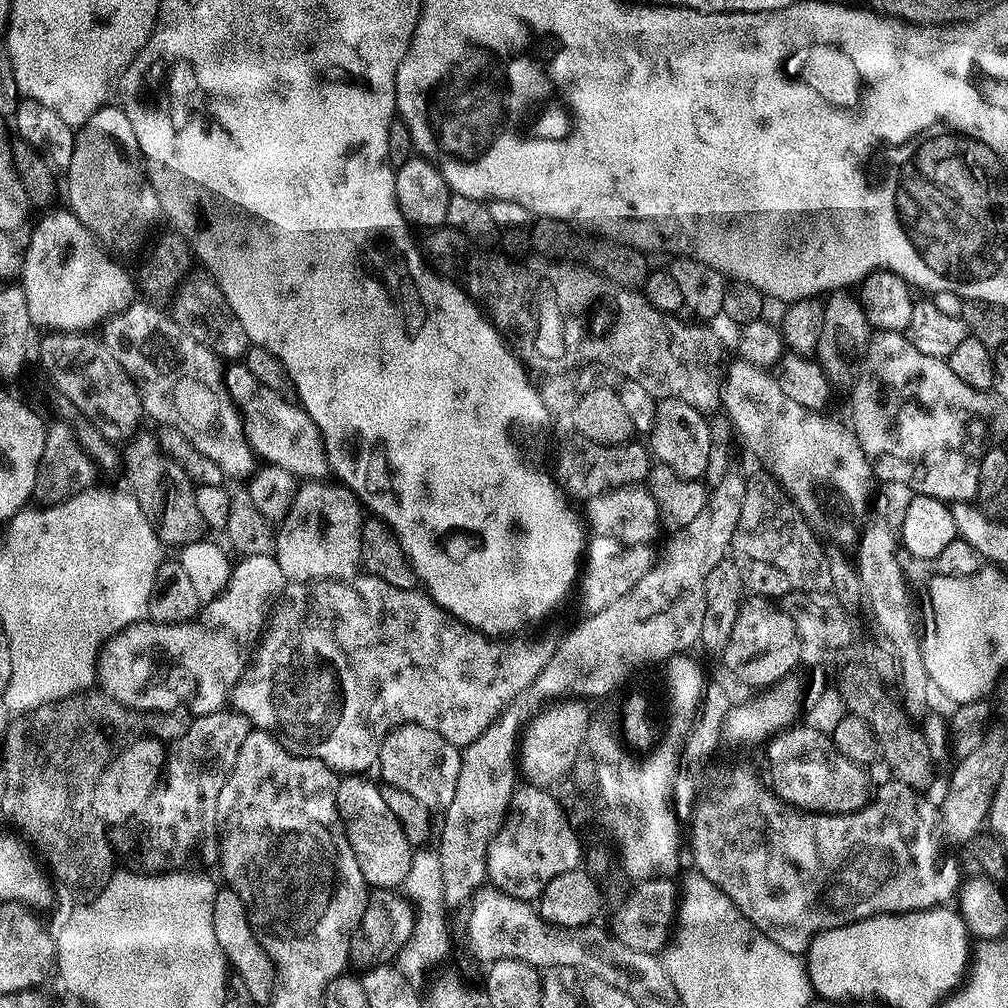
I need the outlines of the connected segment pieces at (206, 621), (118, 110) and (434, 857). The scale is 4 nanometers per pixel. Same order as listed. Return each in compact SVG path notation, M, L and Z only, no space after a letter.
M275 555L246 556L239 562L241 564L237 563L232 569L232 583L223 596L203 605L195 620L186 624L156 624L145 618L109 637L96 659L99 691L141 713L184 709L198 717L221 711L229 703L232 687L240 681L250 663L264 630L266 614L275 608L286 587L282 566L278 566Z
M109 106L98 110L94 118L90 118L78 129L74 142L74 154L70 158L66 176L68 176L67 207L109 253L121 252L122 255L128 256L131 252L138 251L144 243L145 245L149 243L148 235L151 234L152 227L156 223L161 223L162 213L158 194L154 194L154 186L150 186L144 170L138 138L134 138L130 118L126 118L123 107Z
M420 846L412 853L410 874L406 874L402 885L403 895L416 911L416 921L410 938L400 953L396 955L394 966L406 978L406 982L423 985L424 974L448 952L448 912L444 899L444 883L442 882L442 862L439 851L431 847Z

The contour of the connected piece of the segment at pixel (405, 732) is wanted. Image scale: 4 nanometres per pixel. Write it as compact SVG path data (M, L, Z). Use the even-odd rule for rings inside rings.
M403 724L388 733L382 742L378 761L379 779L384 784L406 790L431 810L445 810L454 801L458 787L461 753L461 749L446 742L442 734L426 730L426 726Z

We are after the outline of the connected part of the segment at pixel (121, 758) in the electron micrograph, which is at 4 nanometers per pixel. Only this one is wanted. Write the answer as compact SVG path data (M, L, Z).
M151 738L135 740L130 746L120 748L94 786L92 805L105 825L120 824L137 815L152 797L152 792L161 783L166 759L166 748L161 741Z

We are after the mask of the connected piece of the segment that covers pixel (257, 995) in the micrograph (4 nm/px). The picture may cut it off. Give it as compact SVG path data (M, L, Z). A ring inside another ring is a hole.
M227 886L221 887L214 898L214 934L218 937L218 946L235 979L246 985L246 991L254 997L257 1006L271 1005L276 989L276 967L274 962L270 962L270 954L262 950L250 926L242 898L238 898L238 894L234 894L234 890Z

